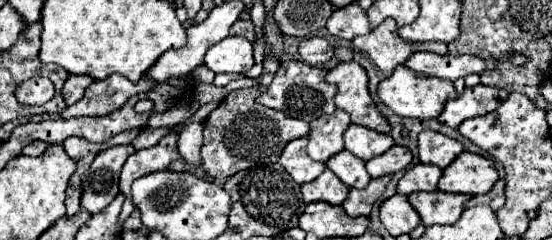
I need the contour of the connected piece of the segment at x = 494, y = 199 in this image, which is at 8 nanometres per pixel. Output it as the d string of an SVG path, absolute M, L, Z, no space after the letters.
M499 179L493 187L491 193L487 195L475 195L467 201L467 207L475 207L475 205L481 205L481 203L487 203L491 205L491 209L501 209L505 205L505 179Z

